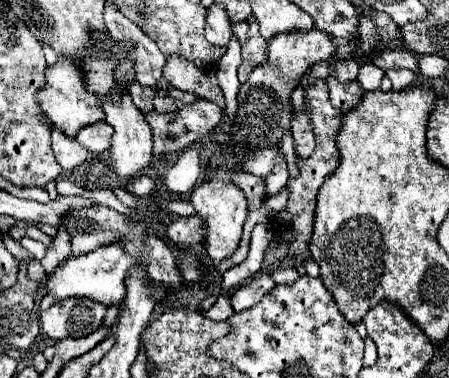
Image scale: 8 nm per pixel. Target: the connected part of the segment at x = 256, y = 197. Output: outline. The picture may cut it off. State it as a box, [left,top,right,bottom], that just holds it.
[231,172,267,210]

